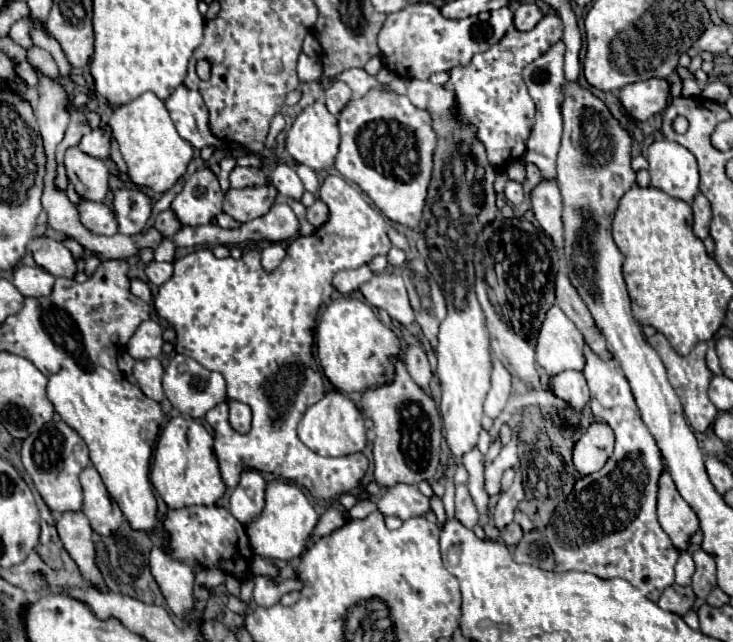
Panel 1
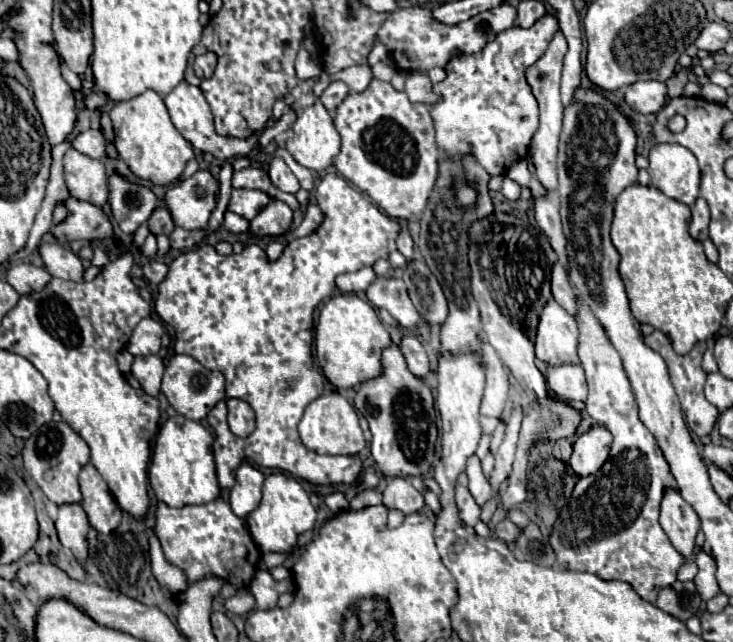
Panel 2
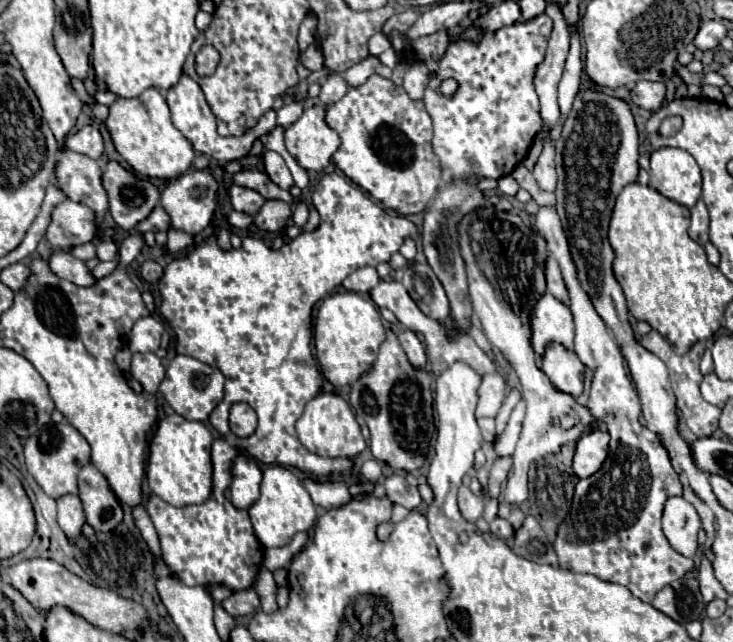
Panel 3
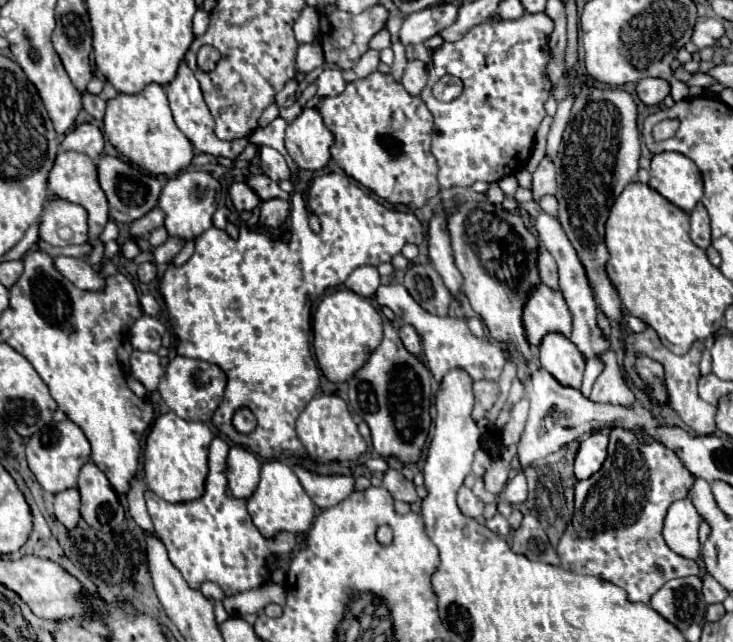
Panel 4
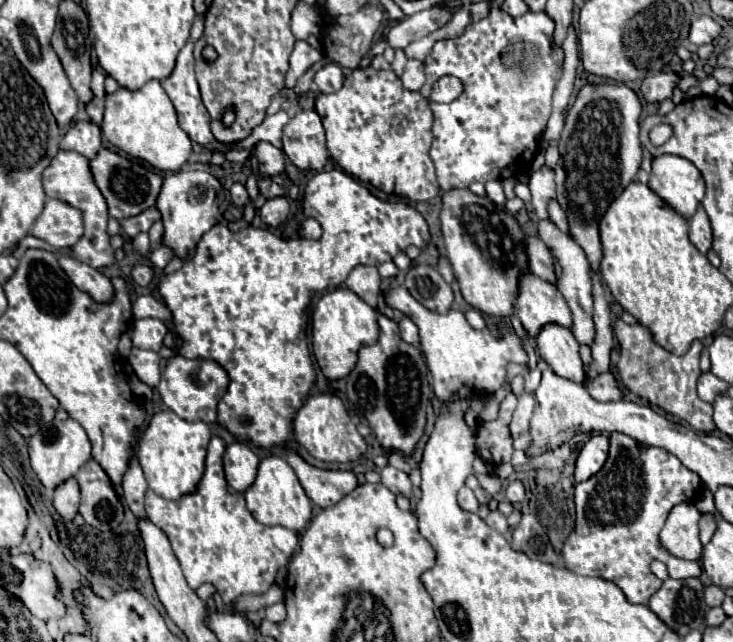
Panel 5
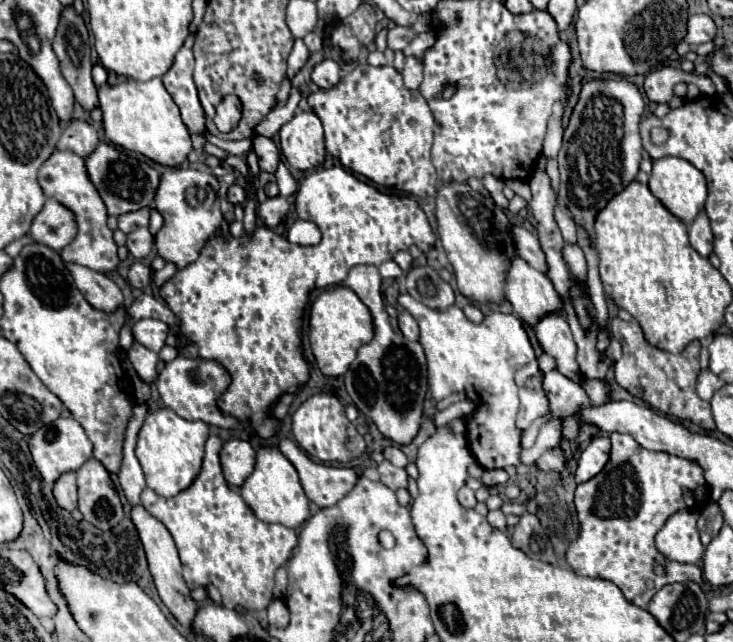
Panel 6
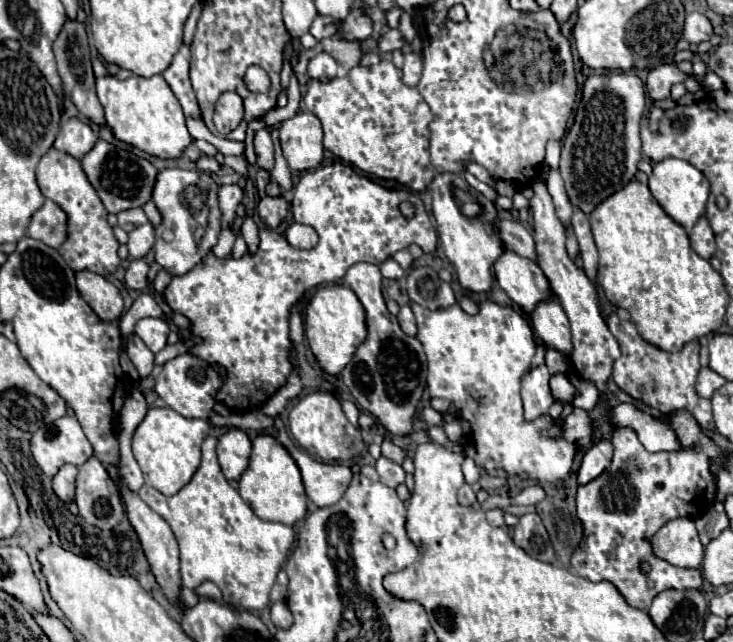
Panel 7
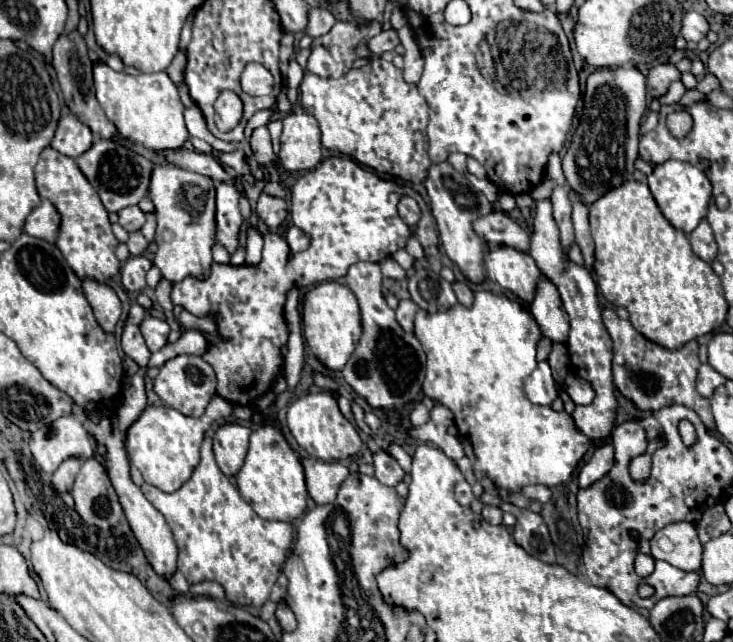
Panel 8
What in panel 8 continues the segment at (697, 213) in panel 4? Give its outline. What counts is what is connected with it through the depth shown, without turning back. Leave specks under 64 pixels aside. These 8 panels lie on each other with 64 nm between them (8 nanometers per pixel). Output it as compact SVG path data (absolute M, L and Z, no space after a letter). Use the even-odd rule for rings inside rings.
M702 220L692 232L690 232L690 244L692 244L692 250L704 260L704 262L712 262L716 258L716 240L714 240L714 234L712 234L712 228L706 220Z

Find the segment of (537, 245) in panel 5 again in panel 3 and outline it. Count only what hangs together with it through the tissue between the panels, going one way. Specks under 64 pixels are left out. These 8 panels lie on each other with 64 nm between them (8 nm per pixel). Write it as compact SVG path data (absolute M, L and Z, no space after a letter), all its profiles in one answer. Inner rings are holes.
M552 256L546 262L546 282L548 282L548 292L554 298L558 298L560 302L564 302L568 306L570 304L568 302L568 290L564 286L564 280L562 280L562 274L560 274L560 268L558 268L558 262Z

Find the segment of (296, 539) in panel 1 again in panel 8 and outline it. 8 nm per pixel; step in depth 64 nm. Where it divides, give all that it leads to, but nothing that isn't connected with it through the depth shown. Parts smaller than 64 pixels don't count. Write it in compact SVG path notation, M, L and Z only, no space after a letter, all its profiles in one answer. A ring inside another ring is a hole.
M260 426L250 436L250 450L246 454L242 470L236 474L238 490L242 498L256 510L264 520L294 522L306 512L308 490L304 480L304 468L300 458L294 454L282 432L274 426Z

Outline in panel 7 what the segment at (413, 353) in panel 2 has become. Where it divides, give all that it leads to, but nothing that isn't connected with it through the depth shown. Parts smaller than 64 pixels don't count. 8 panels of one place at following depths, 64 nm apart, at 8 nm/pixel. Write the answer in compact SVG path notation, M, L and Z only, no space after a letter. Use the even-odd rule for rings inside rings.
M402 306L400 308L400 314L398 314L398 322L400 322L400 328L408 334L408 336L416 336L416 320L414 320L414 314L410 310L410 306Z

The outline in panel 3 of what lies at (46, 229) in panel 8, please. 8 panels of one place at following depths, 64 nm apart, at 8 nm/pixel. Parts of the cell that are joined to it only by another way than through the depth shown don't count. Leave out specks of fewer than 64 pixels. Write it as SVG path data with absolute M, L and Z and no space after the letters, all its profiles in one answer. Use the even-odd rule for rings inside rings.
M64 200L52 212L46 238L54 248L72 248L96 238L98 226L94 210L72 200Z

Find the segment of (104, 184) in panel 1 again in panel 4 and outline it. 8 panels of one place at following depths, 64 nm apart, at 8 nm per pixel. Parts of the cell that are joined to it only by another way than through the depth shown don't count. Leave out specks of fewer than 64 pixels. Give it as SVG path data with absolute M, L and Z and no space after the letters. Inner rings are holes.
M60 152L54 162L54 168L48 176L48 190L52 194L56 194L68 202L76 202L88 210L88 226L90 226L90 240L88 242L92 244L92 254L88 256L88 262L100 264L104 260L104 256L102 256L104 244L98 240L98 236L102 234L102 230L108 222L108 202L106 202L106 196L98 184L94 160L88 158L86 154L80 154L80 152Z

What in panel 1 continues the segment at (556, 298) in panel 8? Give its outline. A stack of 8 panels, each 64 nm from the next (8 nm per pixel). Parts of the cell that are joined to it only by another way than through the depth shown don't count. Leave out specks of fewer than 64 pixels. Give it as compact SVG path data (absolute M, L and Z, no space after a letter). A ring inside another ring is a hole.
M566 370L550 380L550 388L558 398L566 400L568 406L576 412L582 412L582 408L588 404L590 394L588 394L586 378L582 372Z

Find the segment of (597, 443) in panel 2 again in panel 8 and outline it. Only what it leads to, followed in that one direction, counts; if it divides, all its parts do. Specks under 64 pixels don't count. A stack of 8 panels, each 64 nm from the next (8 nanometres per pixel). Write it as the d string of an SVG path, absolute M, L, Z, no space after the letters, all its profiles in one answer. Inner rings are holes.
M610 444L598 446L578 472L580 488L588 488L596 480L600 480L612 468L612 464L614 464L614 448Z

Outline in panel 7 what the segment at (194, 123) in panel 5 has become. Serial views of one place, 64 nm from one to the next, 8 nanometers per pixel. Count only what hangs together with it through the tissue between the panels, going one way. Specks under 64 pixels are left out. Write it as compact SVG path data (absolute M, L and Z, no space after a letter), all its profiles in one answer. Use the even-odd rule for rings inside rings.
M182 46L174 56L168 70L162 74L168 82L170 90L182 104L186 118L200 118L200 106L196 102L196 94L190 84L190 46Z

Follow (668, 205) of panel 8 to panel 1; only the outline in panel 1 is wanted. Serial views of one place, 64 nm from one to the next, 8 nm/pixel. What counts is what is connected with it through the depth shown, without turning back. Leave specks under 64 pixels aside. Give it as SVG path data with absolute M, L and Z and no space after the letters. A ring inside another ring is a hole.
M652 142L648 148L648 164L654 188L660 188L684 202L692 202L692 198L698 194L696 158L678 142Z

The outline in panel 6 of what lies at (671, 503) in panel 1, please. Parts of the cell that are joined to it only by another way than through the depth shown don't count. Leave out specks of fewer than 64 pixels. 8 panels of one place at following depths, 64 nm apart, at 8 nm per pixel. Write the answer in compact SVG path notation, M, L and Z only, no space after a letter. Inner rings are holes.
M678 510L672 514L662 530L656 534L658 550L676 562L698 564L704 554L704 546L696 528L698 512L694 510Z

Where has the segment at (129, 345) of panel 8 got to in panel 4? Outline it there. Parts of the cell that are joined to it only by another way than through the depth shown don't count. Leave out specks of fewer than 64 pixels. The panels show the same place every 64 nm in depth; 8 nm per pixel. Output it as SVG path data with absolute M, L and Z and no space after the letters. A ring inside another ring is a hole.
M134 350L130 356L130 368L132 368L134 378L138 378L148 392L154 392L158 388L160 378L164 376L164 368L160 364L160 358L154 352Z

